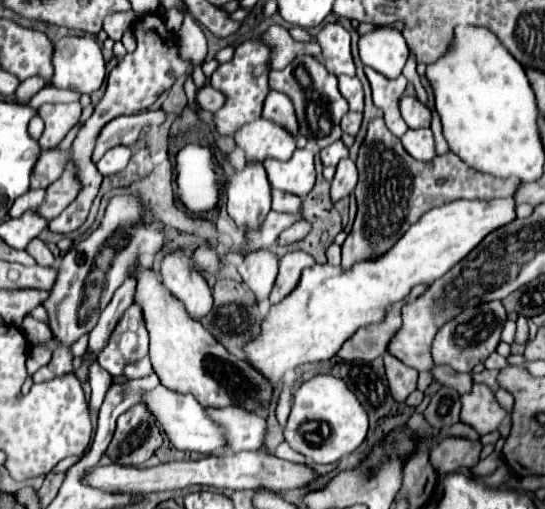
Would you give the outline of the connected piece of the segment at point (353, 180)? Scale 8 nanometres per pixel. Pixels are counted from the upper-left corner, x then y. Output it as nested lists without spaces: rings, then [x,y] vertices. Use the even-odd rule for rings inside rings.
[[[351,158],[341,160],[337,164],[337,172],[335,172],[335,178],[331,182],[331,202],[335,204],[341,198],[353,194],[355,184],[357,184],[357,168],[355,168],[353,160]]]

